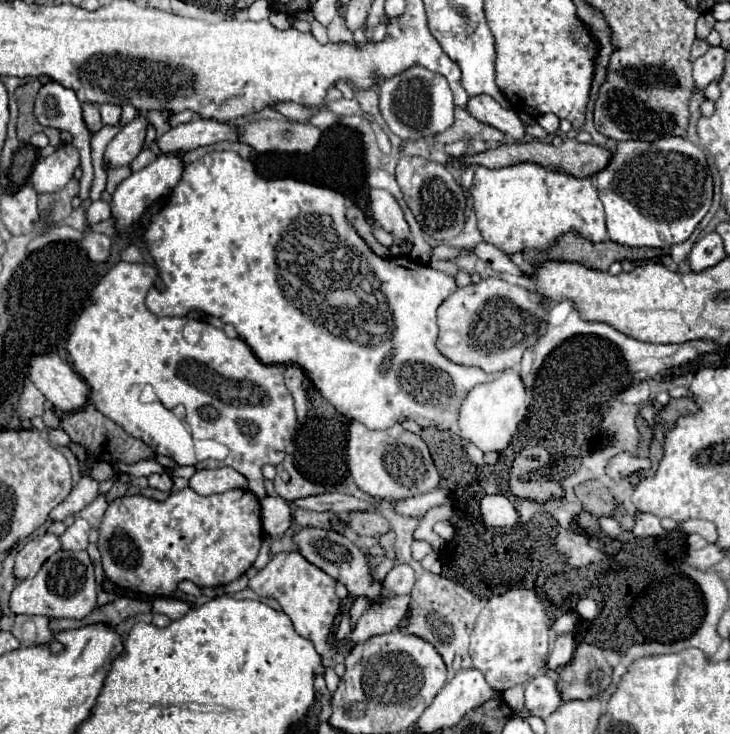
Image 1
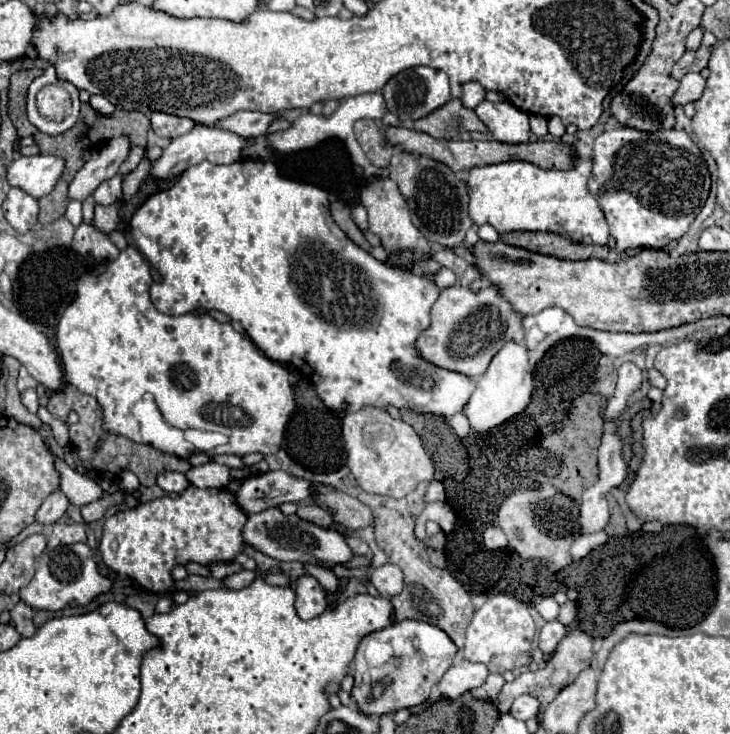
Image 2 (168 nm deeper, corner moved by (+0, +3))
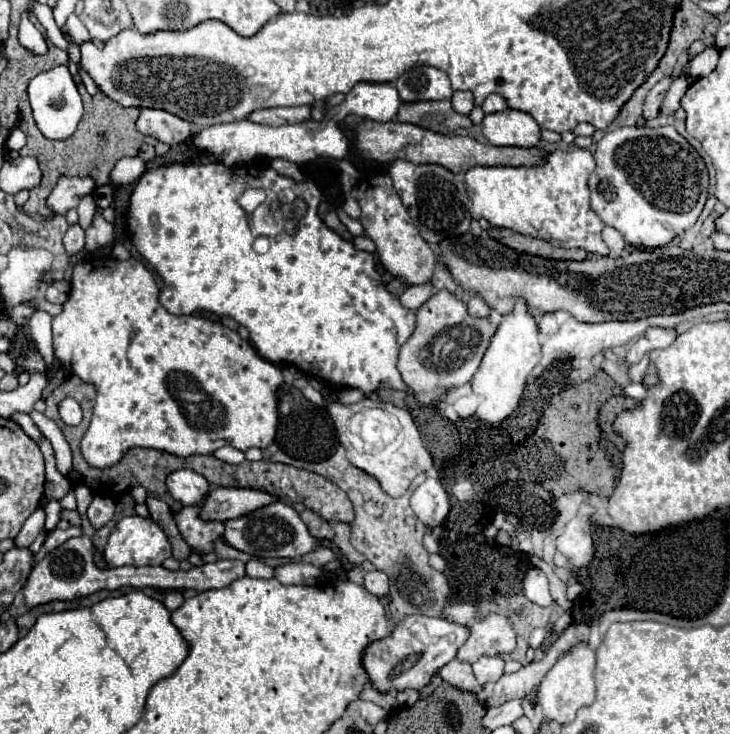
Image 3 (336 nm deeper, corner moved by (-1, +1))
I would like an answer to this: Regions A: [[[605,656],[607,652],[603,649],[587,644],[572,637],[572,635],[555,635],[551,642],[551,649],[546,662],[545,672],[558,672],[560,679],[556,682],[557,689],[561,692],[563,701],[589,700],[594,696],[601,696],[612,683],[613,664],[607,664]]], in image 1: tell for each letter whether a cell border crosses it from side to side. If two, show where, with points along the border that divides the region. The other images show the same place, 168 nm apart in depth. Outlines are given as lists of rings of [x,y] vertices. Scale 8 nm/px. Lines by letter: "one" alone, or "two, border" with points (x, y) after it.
A: two, border (577, 641), (573, 649), (573, 656), (559, 671)

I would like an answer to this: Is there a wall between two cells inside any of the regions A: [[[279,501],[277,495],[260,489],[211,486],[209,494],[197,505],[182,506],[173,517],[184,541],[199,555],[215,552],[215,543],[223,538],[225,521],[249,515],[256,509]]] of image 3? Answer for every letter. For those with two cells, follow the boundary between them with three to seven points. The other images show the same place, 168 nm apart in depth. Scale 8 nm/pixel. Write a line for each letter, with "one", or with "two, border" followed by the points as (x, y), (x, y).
A: two, border (207, 496), (199, 514), (206, 520), (222, 520), (224, 522)

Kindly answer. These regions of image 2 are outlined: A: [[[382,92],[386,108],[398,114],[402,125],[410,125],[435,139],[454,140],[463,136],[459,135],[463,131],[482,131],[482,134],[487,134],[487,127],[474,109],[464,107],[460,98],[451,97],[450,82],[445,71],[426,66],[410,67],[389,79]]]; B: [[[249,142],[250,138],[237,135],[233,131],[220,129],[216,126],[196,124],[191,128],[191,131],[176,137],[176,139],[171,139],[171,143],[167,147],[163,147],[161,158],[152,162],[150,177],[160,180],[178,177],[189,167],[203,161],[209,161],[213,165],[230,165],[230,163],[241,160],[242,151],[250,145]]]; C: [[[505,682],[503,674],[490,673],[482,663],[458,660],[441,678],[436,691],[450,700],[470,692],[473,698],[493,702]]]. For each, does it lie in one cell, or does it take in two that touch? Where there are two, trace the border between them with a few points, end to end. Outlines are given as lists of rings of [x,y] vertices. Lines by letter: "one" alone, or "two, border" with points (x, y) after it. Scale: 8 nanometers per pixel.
A: two, border (452, 98), (427, 115), (414, 120), (410, 125)
B: one
C: two, border (490, 673), (483, 684), (476, 686), (470, 692)

